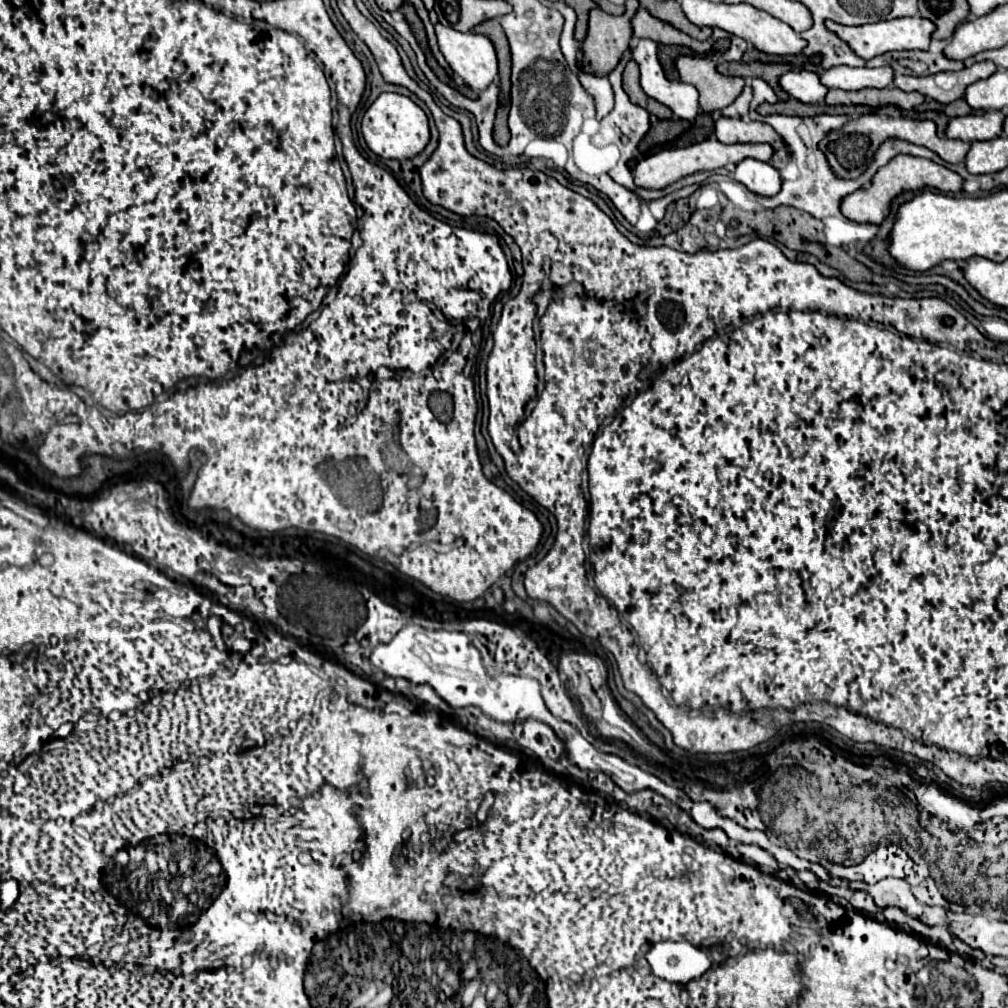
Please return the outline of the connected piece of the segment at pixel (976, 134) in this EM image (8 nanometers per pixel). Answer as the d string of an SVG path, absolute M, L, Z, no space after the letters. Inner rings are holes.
M986 111L966 117L954 117L946 127L946 137L968 143L994 139L1002 133L1002 121L1004 121L1002 111Z

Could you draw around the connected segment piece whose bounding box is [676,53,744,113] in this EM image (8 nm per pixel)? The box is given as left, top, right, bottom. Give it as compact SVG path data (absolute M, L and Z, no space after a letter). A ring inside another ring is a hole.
M720 53L676 59L680 81L690 83L700 91L700 107L706 113L728 107L740 95L742 85L744 85L744 79L726 77L716 71L718 57Z

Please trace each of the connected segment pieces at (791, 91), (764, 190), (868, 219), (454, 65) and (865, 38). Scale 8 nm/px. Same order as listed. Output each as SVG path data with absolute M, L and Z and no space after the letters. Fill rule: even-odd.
M792 69L786 71L780 77L780 87L790 97L802 101L802 103L822 103L828 89L820 83L818 75L814 71L806 69Z
M744 159L736 165L734 179L748 191L760 197L774 197L780 191L780 173L770 165L756 159Z
M896 155L888 165L884 165L874 175L870 189L860 189L860 191L848 195L842 201L842 215L848 217L850 221L856 221L856 223L880 225L890 213L892 199L898 197L904 191L920 191L920 189L930 187L930 189L938 189L942 193L960 193L962 185L964 185L964 179L958 173L954 173L954 171L950 171L950 169L930 161L930 159L920 159L920 157L910 157L910 155Z
M442 23L436 25L436 35L438 35L438 45L440 45L442 55L446 57L455 76L460 77L464 84L472 87L474 91L482 91L490 83L496 81L496 77L498 77L496 51L494 51L494 45L490 43L488 37L476 35L476 33L460 33L460 31L446 27Z
M900 17L900 19L892 19L892 21L880 21L880 23L872 23L872 25L858 25L858 27L848 27L848 25L840 25L834 21L826 21L826 29L832 31L834 35L838 35L858 57L870 61L882 53L888 51L906 51L906 49L928 49L930 43L930 35L936 29L932 21L924 19L924 17Z

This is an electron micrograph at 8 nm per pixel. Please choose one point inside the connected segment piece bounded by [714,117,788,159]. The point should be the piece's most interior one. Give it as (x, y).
(728, 131)

